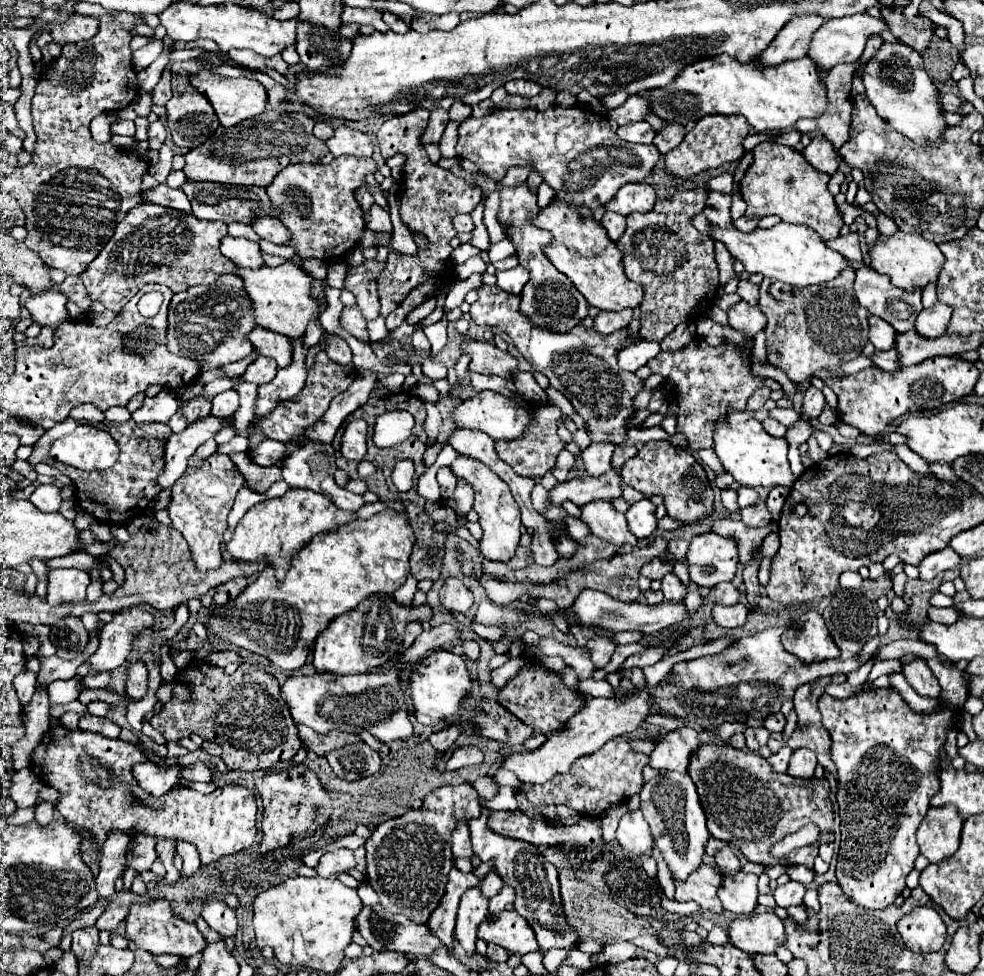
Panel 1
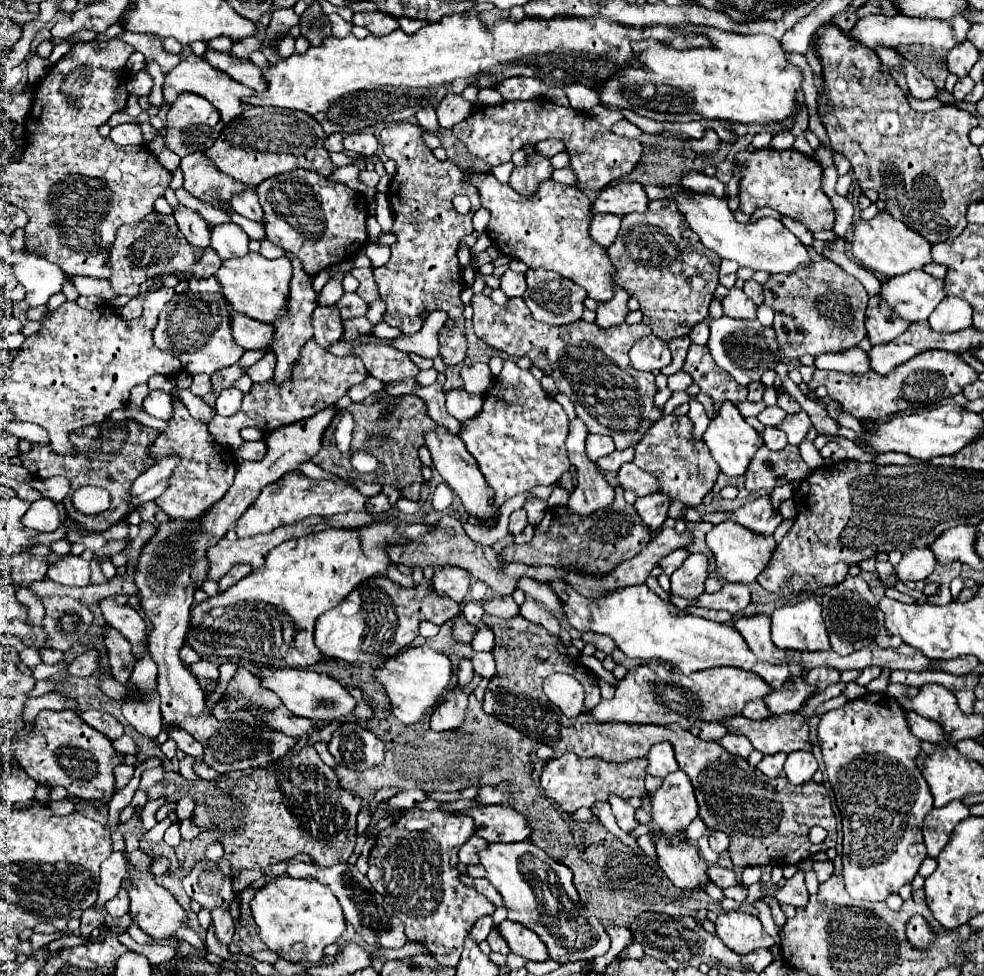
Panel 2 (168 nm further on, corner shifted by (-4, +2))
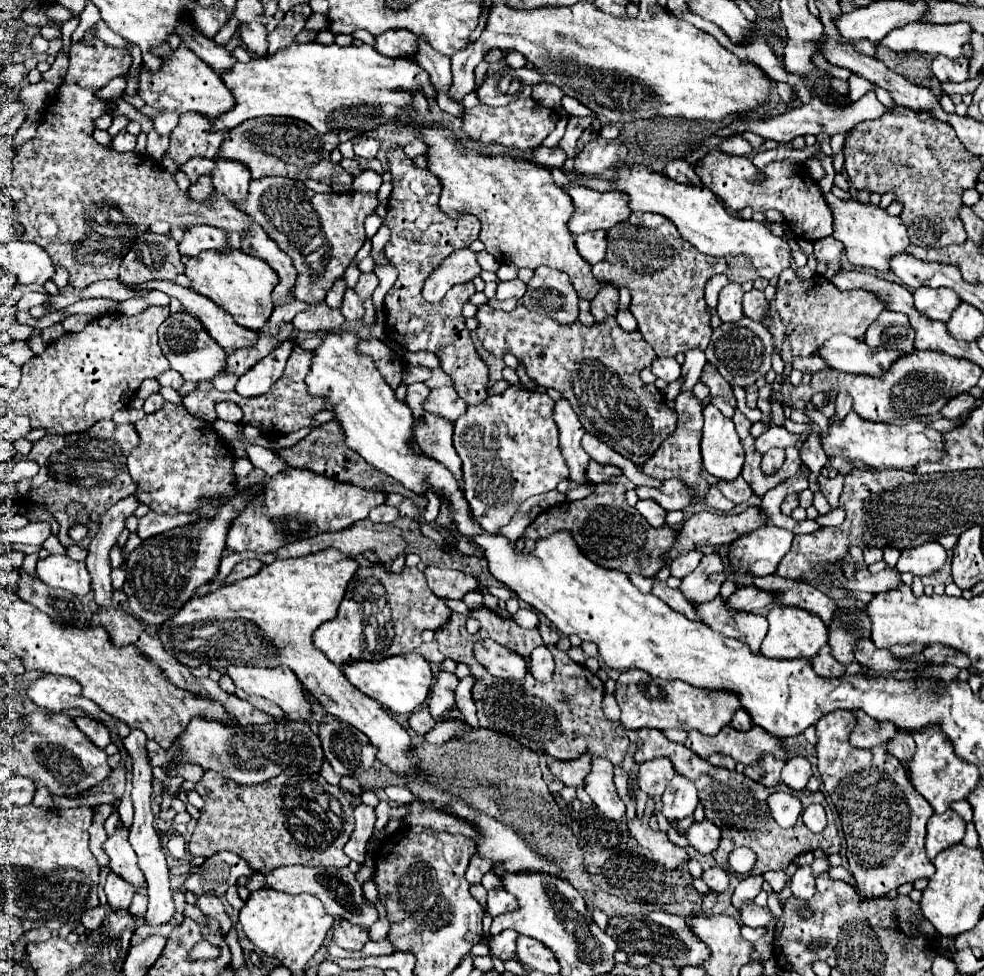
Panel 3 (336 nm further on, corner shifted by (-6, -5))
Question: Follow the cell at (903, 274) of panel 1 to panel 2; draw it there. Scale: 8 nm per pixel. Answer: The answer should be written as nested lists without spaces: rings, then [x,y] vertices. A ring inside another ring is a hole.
[[[878,212],[872,220],[854,222],[852,232],[852,256],[868,270],[878,272],[880,276],[898,276],[910,270],[918,270],[932,262],[930,244],[916,232],[912,232],[904,222],[894,220],[890,212]]]

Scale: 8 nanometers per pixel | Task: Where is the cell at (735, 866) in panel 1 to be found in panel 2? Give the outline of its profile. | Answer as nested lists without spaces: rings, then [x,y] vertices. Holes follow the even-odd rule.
[[[718,830],[710,834],[708,842],[710,842],[710,848],[716,850],[716,852],[724,852],[728,848],[728,836],[722,834],[722,832],[718,832]]]

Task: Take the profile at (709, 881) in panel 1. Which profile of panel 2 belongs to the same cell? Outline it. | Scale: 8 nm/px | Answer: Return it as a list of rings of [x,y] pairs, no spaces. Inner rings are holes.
[[[658,832],[654,846],[660,868],[666,872],[666,876],[672,880],[676,888],[692,890],[708,882],[708,864],[700,856],[698,848],[688,840],[682,840],[682,844],[674,844],[672,840],[666,840],[662,832]]]

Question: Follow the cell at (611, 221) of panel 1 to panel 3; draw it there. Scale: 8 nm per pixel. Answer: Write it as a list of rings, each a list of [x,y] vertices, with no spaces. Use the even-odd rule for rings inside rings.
[[[598,229],[598,231],[588,231],[584,235],[576,235],[576,247],[578,253],[592,265],[604,259],[606,247],[608,247],[608,231]]]

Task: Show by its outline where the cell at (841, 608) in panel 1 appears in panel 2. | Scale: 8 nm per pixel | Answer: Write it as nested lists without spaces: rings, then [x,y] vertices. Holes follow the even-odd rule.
[[[846,576],[842,584],[836,584],[822,592],[822,616],[828,628],[832,650],[840,656],[848,656],[868,644],[874,642],[874,636],[884,626],[884,616],[878,610],[878,602],[874,600],[872,590],[866,580],[860,576]]]

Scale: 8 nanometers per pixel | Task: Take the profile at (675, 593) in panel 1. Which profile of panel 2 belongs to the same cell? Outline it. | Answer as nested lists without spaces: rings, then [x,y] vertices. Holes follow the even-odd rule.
[[[690,554],[686,562],[670,576],[672,592],[678,596],[698,598],[704,592],[704,582],[710,576],[710,562],[704,554]]]

